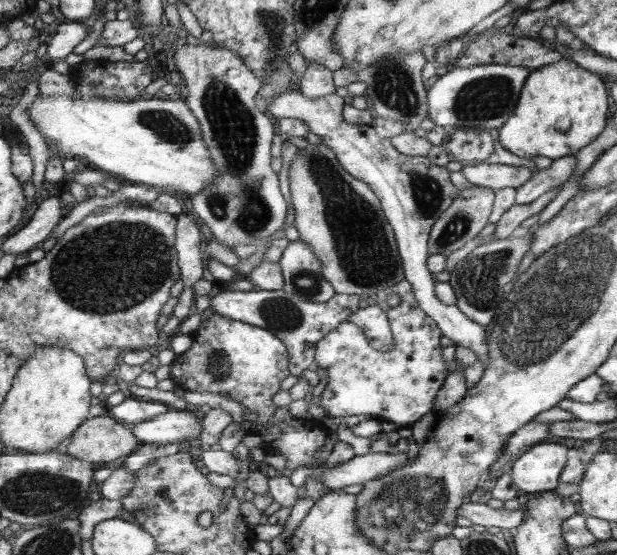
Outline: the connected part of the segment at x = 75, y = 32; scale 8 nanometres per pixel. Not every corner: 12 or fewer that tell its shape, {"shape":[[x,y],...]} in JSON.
{"shape":[[76,22],[58,24],[48,43],[46,65],[65,60],[89,35]]}

